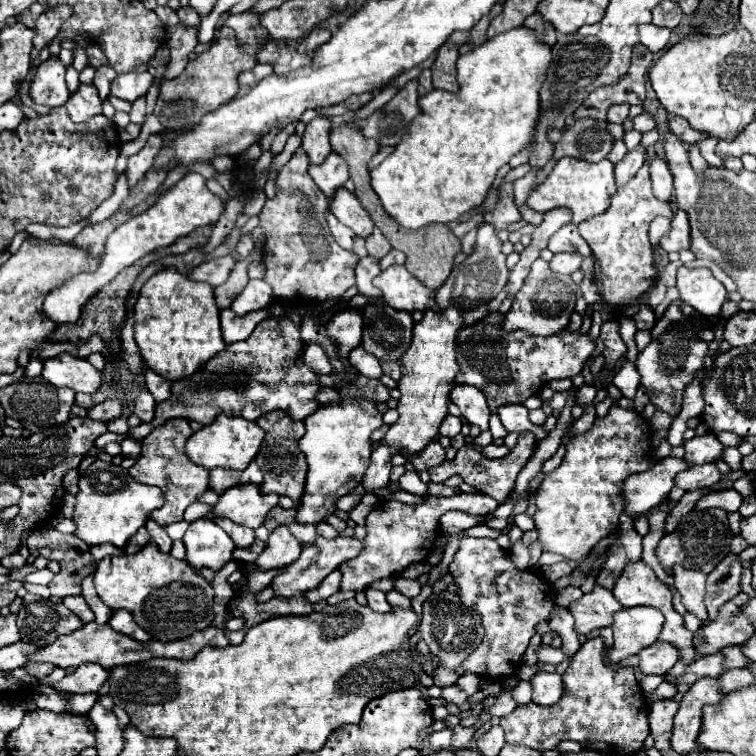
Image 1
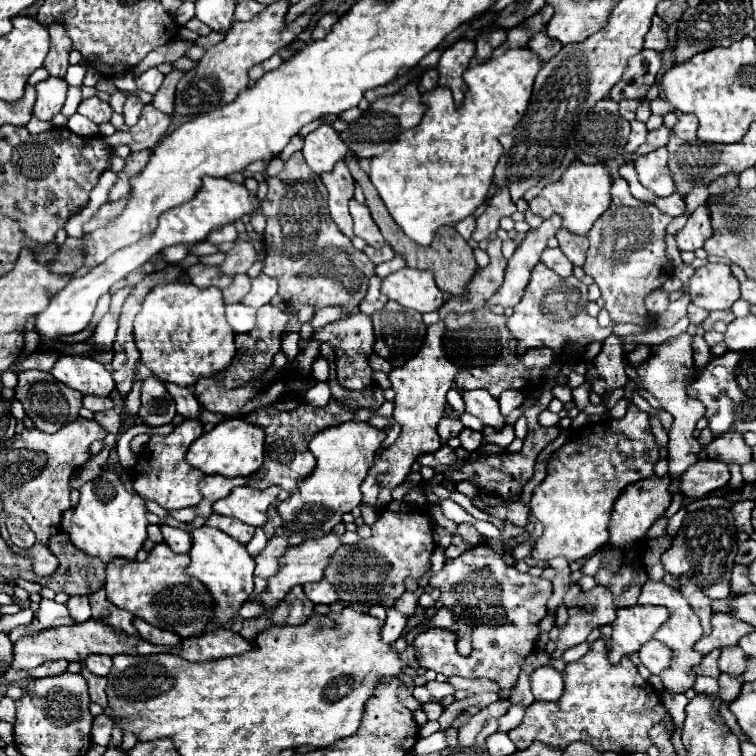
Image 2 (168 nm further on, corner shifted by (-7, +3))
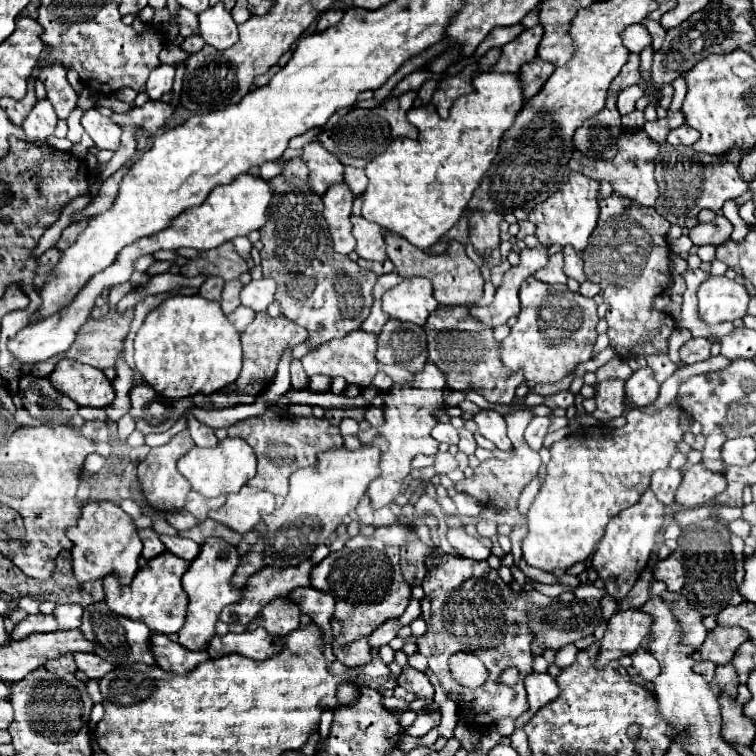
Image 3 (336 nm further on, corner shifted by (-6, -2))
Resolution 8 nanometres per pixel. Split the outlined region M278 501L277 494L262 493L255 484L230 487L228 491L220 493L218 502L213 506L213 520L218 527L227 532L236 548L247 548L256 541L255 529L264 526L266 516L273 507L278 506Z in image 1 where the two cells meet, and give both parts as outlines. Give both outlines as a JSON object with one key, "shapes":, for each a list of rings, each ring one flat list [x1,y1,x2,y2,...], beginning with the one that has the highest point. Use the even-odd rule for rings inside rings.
{"shapes":[[[243,484,220,493,212,515,255,530,264,526,266,516,273,507,278,506,278,501,277,494,265,494,258,485]],[[213,517,213,520,218,527,221,527,223,531,227,532,227,535,229,535,235,543,236,548,250,547,250,545,256,541,254,529,237,525,237,523,233,523,230,519]]]}

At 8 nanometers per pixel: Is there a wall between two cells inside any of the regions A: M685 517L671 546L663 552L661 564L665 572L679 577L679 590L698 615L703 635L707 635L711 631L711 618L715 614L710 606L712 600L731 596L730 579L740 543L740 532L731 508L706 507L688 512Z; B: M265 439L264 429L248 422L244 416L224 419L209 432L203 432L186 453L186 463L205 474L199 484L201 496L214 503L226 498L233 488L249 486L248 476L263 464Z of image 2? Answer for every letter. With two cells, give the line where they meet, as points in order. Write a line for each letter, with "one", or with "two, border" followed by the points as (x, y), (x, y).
A: two, border (679, 577), (682, 574), (687, 575), (712, 599)
B: two, border (205, 475), (219, 473), (230, 477), (236, 475), (247, 476)

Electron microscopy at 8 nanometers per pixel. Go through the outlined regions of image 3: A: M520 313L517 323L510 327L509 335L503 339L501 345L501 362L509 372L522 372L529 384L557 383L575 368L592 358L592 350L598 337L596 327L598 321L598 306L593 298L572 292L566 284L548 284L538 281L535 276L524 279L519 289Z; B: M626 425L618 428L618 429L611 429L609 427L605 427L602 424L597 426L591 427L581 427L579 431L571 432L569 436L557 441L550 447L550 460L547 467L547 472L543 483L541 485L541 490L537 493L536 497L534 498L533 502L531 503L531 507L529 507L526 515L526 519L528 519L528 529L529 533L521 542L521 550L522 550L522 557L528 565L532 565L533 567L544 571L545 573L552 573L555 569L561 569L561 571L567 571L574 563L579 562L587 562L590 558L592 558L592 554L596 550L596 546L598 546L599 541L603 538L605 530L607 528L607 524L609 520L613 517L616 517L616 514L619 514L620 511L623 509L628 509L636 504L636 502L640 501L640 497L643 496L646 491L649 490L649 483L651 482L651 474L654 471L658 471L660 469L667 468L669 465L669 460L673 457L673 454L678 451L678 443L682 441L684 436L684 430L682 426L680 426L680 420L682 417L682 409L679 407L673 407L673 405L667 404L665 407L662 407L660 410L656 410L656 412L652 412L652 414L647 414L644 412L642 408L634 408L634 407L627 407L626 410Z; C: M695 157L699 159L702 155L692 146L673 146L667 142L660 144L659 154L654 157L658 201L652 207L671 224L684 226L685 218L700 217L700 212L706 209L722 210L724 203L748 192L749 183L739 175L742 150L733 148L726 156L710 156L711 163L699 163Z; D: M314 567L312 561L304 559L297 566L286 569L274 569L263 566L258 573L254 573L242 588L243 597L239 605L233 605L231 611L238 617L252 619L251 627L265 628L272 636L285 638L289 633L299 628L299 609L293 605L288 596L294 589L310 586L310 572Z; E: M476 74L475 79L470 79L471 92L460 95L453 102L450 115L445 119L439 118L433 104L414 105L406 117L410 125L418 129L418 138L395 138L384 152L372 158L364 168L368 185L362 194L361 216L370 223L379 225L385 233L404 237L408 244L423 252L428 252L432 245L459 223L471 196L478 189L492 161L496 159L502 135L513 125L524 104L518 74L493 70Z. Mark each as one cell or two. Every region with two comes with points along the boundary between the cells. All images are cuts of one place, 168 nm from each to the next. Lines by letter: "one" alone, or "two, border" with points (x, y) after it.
A: one
B: one
C: one
D: two, border (287, 598), (274, 598), (253, 620)
E: one

